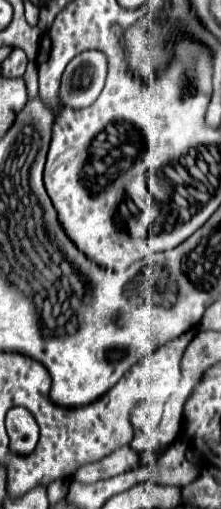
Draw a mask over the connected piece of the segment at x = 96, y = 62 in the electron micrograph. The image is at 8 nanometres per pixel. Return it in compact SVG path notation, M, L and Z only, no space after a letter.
M85 51L81 53L77 59L73 59L67 65L67 73L63 75L63 85L61 85L61 99L65 105L69 107L87 107L91 105L103 85L105 85L105 77L107 77L107 57L101 51Z

